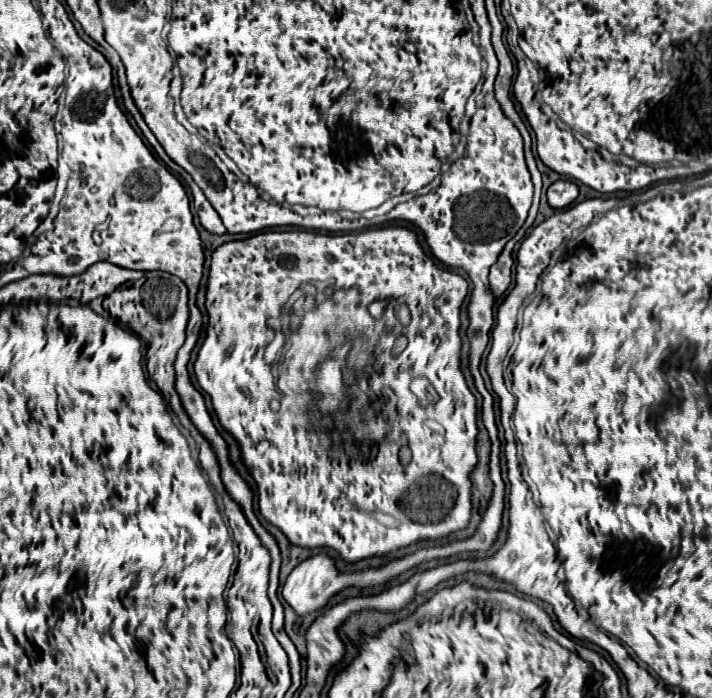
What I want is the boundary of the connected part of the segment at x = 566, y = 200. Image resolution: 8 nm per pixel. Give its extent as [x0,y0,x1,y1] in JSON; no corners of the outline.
[548,180,578,210]

